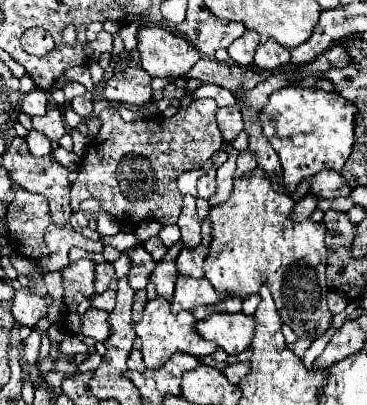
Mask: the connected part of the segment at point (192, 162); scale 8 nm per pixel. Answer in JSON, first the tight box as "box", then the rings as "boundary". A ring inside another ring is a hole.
{"box":[71,99,223,227],"boundary":[[[193,99],[189,109],[179,109],[177,115],[171,119],[151,117],[151,119],[125,123],[113,109],[101,111],[99,115],[101,129],[97,137],[89,141],[79,165],[77,181],[71,185],[71,209],[77,211],[81,201],[93,197],[99,201],[99,207],[103,211],[107,211],[121,225],[127,225],[127,227],[133,227],[147,219],[161,221],[163,225],[177,223],[177,217],[183,205],[181,193],[177,191],[177,183],[175,183],[177,177],[183,171],[199,169],[223,145],[221,131],[217,129],[217,123],[215,123],[215,111],[217,111],[217,103],[213,99]]]}

